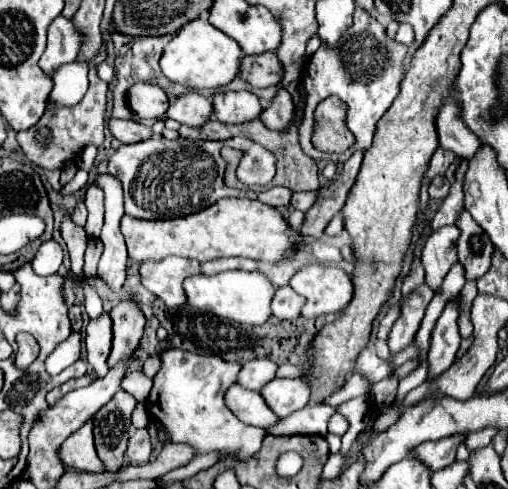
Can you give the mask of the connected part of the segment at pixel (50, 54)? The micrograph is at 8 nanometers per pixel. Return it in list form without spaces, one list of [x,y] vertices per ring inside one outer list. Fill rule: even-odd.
[[[58,16],[50,28],[48,28],[48,42],[46,50],[38,62],[38,66],[44,70],[46,76],[52,78],[52,74],[68,62],[76,62],[78,52],[82,48],[82,32],[74,26],[70,18]]]

